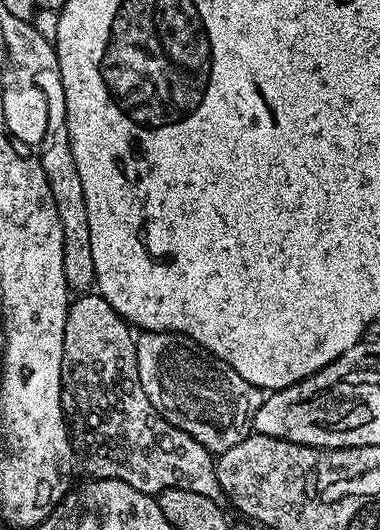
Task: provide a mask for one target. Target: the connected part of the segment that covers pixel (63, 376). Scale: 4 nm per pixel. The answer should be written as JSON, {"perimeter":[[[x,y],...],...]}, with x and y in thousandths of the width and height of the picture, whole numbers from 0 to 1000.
{"perimeter":[[[253,549],[203,558],[179,579],[158,702],[158,766],[179,796],[197,875],[208,883],[213,877],[234,902],[311,904],[392,934],[408,932],[416,919],[461,919],[521,926],[521,934],[542,934],[566,945],[582,943],[561,857],[532,843],[532,836],[489,821],[489,813],[450,802],[403,768],[395,753],[384,753],[384,738],[374,738],[374,723],[363,715],[363,670],[350,623]]]}

